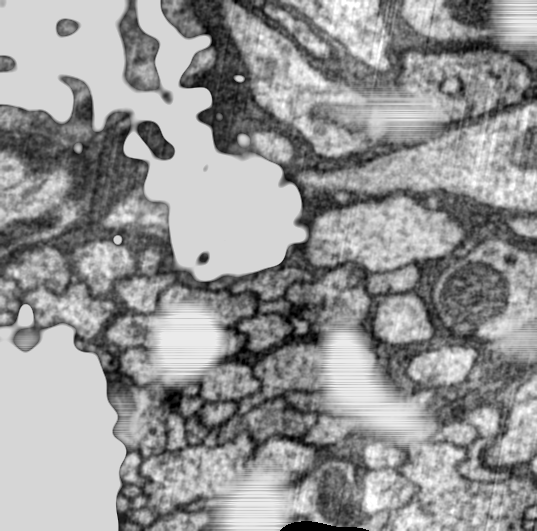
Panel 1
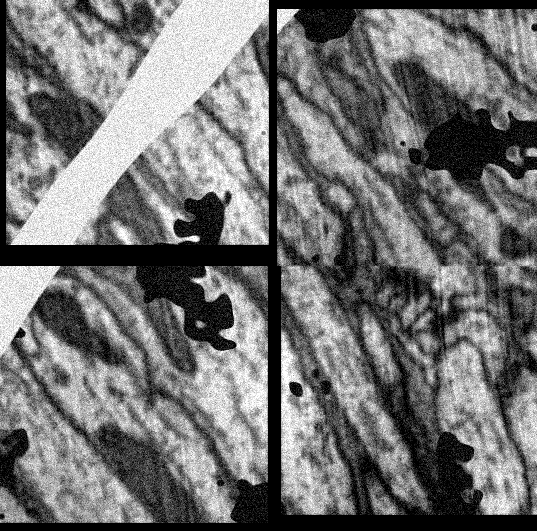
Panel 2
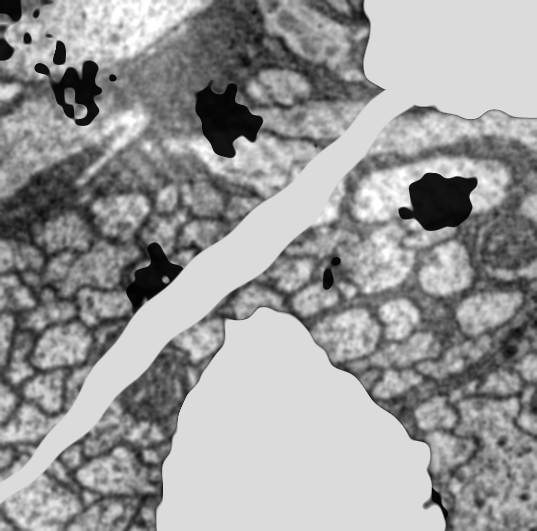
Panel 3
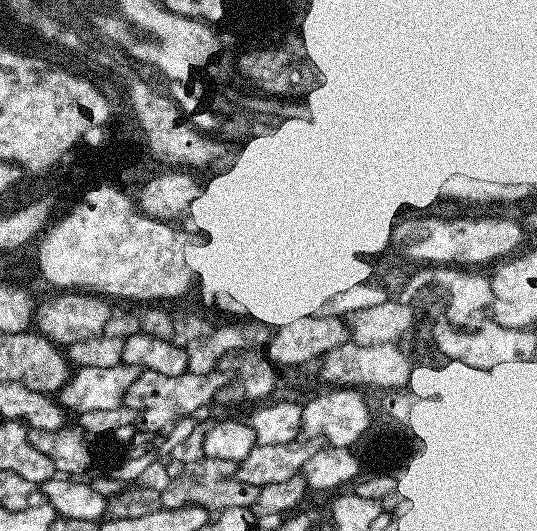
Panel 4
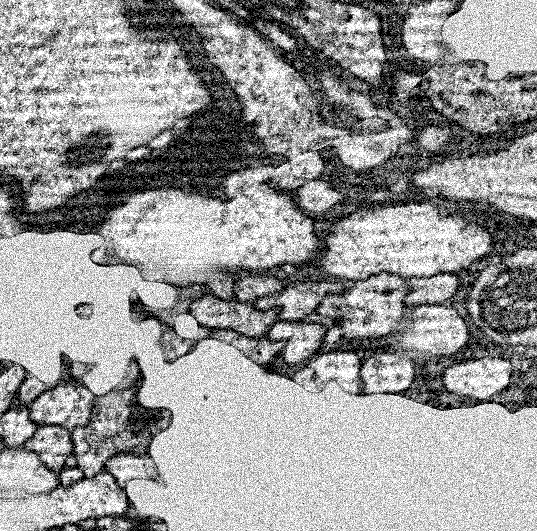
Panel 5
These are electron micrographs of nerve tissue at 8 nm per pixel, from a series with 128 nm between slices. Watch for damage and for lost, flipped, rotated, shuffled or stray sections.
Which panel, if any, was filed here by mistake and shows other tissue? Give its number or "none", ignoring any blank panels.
2

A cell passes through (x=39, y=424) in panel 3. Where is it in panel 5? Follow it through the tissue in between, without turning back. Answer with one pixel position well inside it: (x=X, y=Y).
(x=13, y=468)

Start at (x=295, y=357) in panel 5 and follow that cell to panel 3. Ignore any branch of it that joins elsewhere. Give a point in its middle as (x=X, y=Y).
(x=317, y=298)

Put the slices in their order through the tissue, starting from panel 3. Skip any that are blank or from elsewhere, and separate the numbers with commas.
3, 1, 5, 4

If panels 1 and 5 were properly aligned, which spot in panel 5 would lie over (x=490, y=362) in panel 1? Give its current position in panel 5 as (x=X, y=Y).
(x=532, y=371)

